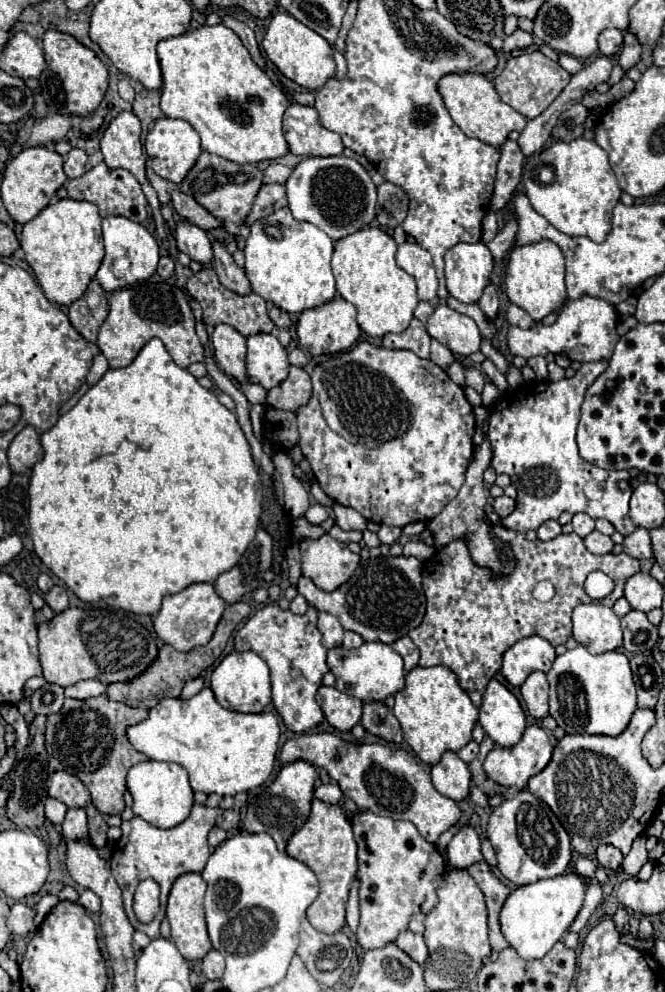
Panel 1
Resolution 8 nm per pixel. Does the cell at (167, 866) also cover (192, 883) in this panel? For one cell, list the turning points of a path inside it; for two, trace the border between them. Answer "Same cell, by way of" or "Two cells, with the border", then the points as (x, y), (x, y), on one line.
Two cells, with the border (166, 919), (168, 895), (175, 880), (189, 872), (201, 873)

